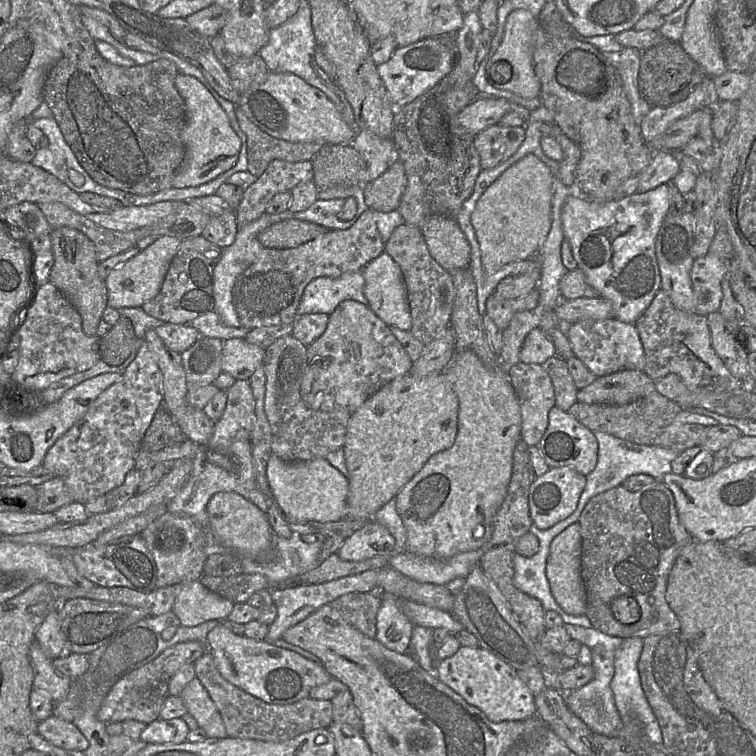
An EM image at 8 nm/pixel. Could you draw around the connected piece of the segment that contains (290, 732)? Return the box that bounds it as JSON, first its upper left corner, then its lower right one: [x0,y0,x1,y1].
[193,651,333,742]

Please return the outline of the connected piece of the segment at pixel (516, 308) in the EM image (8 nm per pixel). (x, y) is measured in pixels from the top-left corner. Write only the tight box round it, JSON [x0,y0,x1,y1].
[486,289,540,330]

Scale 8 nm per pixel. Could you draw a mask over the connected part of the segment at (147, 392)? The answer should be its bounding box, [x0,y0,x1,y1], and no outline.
[42,341,162,504]

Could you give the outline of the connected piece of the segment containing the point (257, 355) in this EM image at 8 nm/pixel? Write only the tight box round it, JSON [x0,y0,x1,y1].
[222,338,265,380]

